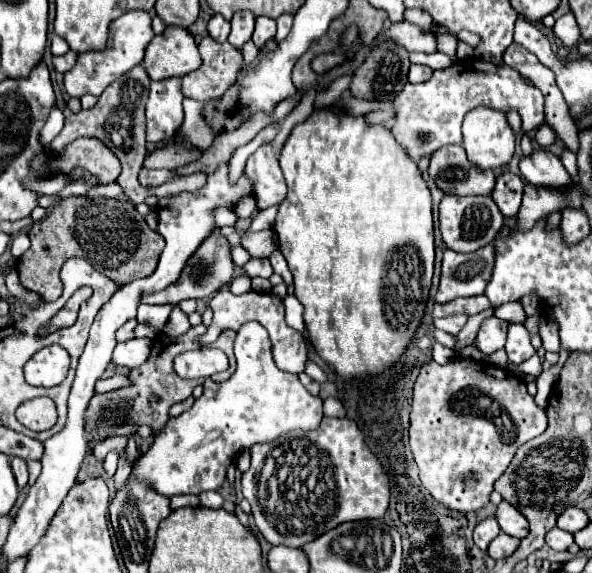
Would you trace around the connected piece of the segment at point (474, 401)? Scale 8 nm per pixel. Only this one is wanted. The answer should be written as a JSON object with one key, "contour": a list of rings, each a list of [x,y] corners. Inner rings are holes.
{"contour":[[[455,359],[451,363],[437,365],[435,361],[429,361],[421,367],[413,387],[409,447],[415,463],[419,465],[421,483],[439,503],[461,513],[477,511],[489,503],[493,483],[505,473],[519,445],[541,435],[545,427],[545,411],[535,405],[533,397],[525,389],[525,381],[507,371],[495,369],[489,363]]]}

